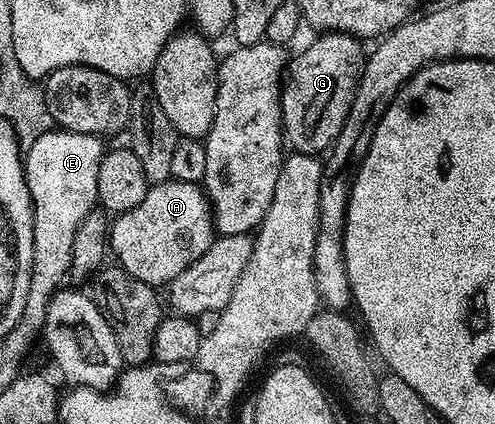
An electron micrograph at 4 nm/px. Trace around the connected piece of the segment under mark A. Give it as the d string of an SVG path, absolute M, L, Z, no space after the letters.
M174 178L166 183L151 184L146 197L142 197L142 205L134 205L134 209L119 212L110 223L110 251L116 254L115 262L130 277L145 282L153 289L168 285L192 262L202 257L213 238L212 208L208 205L208 196L204 194L203 186Z

